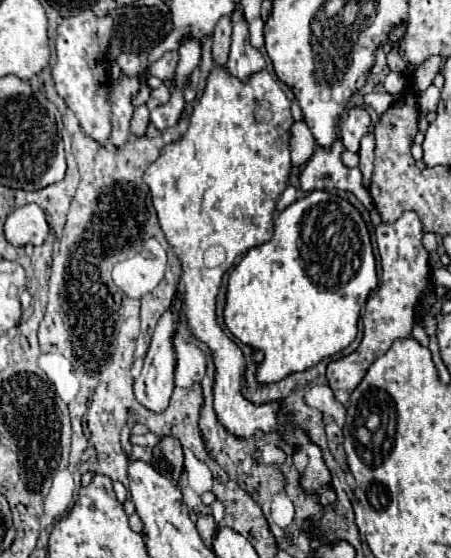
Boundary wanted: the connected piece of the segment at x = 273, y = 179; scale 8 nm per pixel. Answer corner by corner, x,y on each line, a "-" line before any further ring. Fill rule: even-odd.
216,66
208,76
206,90
190,116
190,126
182,140
168,144
162,150
162,156
146,170
144,182
150,186
160,226
182,260
180,282
184,286
184,314
188,328
192,336
204,342
212,352
212,392
218,422
236,438
252,438
256,432
280,432
286,444
292,444
296,452
308,456
308,466
300,474
300,488
308,496
316,494
322,506
334,506
336,492
320,448
310,442
298,424
286,418
282,404
254,404
244,398
242,384
246,358
216,322
216,296
224,272
234,266
238,254
246,254
274,234
274,220
278,214
276,204
290,184
292,174
292,124
290,100
266,70
250,76
248,82
240,82
238,78
228,76
226,68
-
210,246
222,246
226,250
224,264
216,268
204,266
204,252

